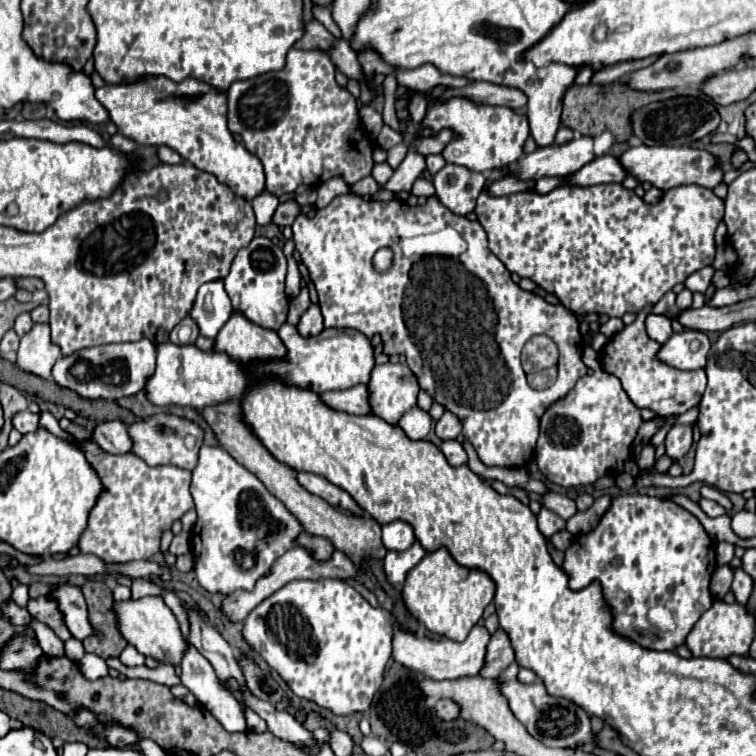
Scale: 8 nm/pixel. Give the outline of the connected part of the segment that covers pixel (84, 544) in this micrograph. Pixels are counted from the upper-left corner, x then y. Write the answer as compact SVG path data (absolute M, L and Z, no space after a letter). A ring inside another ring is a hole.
M81 442L77 446L85 452L89 464L95 468L105 486L95 510L91 510L87 530L79 540L81 554L95 554L105 562L149 560L155 552L159 552L163 530L171 528L173 520L193 508L189 492L191 472L173 464L147 466L135 454L113 456L99 450L95 442Z

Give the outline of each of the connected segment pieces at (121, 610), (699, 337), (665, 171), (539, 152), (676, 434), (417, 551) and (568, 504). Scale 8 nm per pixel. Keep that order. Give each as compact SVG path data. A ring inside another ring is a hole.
M147 596L141 600L127 600L127 602L113 602L113 610L119 618L119 630L125 636L129 644L133 644L143 656L155 658L159 664L171 664L179 666L189 642L187 636L181 632L177 616L171 612L171 608L165 606L165 602L157 596Z
M685 330L681 334L673 334L659 350L657 358L679 370L699 370L707 364L707 352L711 342L705 332ZM693 342L699 342L695 348Z
M633 146L619 158L629 174L633 174L639 182L651 182L653 186L671 190L681 184L699 184L705 188L715 188L723 182L723 168L719 166L719 158L707 150L689 148L689 146Z
M581 136L567 144L551 144L545 148L537 148L533 154L525 154L513 166L513 174L521 180L573 174L597 158L593 152L593 140L595 138L591 136Z
M675 424L669 434L667 434L667 440L665 440L665 448L667 448L667 456L671 458L681 458L689 452L693 444L693 424Z
M415 542L405 552L387 552L387 556L383 560L383 568L385 568L385 574L387 574L389 582L391 584L403 584L409 570L415 568L425 554L427 552L419 542Z
M545 492L541 496L541 506L545 506L547 510L557 512L561 518L571 518L577 512L577 506L571 498L563 496L563 494L555 494L555 492Z

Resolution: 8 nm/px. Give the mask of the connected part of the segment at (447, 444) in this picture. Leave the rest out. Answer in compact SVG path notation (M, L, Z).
M443 440L439 448L451 466L461 466L467 462L467 452L457 440Z

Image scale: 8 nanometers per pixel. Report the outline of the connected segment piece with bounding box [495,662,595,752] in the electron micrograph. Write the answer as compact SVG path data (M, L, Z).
M513 662L509 668L505 668L497 678L499 692L507 700L513 716L527 728L527 732L551 748L583 748L585 752L591 752L595 746L595 738L591 734L589 726L589 714L573 704L567 698L555 698L549 696L545 690L545 684L541 680L535 680L533 684L521 684L517 680L517 664Z

